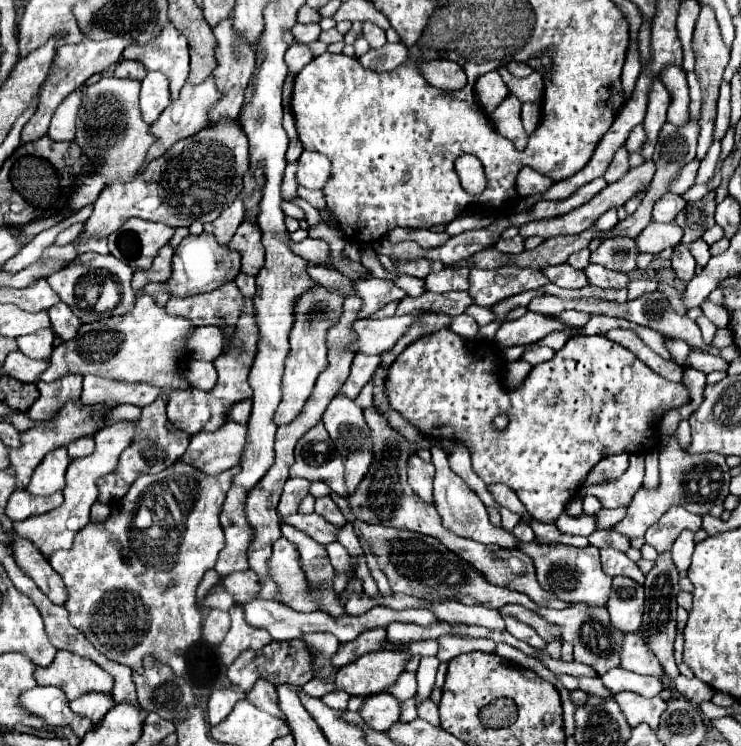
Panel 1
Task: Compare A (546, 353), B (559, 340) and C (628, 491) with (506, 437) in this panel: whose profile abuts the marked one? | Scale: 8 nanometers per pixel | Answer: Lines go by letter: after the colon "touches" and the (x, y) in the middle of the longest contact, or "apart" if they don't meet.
A: touches (546, 360)
B: touches (564, 344)
C: touches (637, 453)

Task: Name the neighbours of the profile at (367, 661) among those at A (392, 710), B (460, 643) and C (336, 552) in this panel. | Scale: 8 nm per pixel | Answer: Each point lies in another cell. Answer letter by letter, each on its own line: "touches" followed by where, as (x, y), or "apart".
A: touches (376, 694)
B: touches (437, 647)
C: apart

